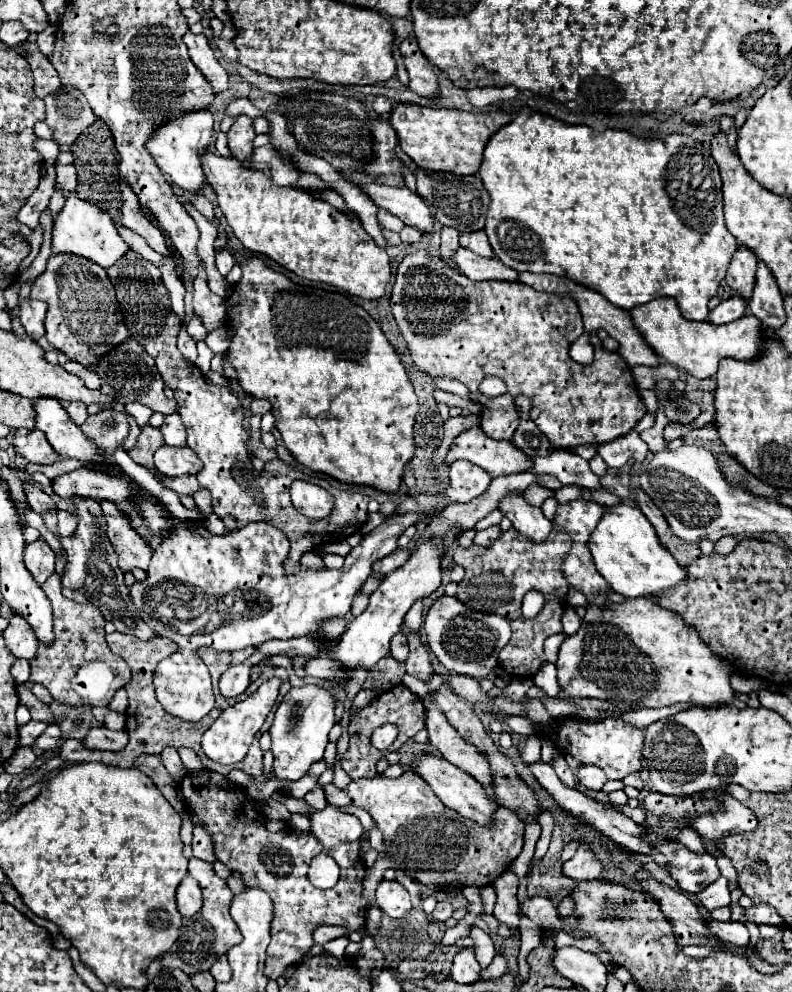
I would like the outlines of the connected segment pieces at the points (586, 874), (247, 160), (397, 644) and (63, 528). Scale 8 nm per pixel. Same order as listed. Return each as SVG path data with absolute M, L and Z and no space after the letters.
M581 845L575 853L573 859L569 859L567 863L563 863L563 877L575 879L575 881L587 881L587 879L595 879L603 873L603 865L593 857L591 849Z
M247 115L237 117L233 127L227 133L227 141L229 141L231 157L237 159L243 167L251 167L253 139L255 139L255 131L251 125L251 117L247 117Z
M397 633L391 641L391 657L399 663L405 663L409 657L409 647L407 647L407 637L403 633Z
M59 511L59 533L61 537L71 537L77 527L77 515L71 511Z

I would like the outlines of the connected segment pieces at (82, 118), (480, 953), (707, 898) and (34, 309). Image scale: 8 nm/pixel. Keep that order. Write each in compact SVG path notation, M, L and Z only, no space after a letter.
M61 87L43 101L47 105L45 123L53 129L57 143L73 145L77 137L95 121L95 113L91 111L87 99L83 99L75 87Z
M477 927L471 929L471 937L475 939L475 945L477 945L475 957L477 957L479 965L481 965L481 969L487 969L489 963L493 961L493 957L495 957L493 941L491 941L491 937L489 937L485 931L481 931L481 929L477 929Z
M725 877L717 879L713 885L703 889L701 893L697 893L697 899L707 911L713 911L717 907L729 905L731 903L731 895L729 895L729 889L727 889L727 879Z
M29 299L29 301L21 303L21 317L19 319L21 319L27 335L33 341L37 341L37 339L41 339L45 335L45 325L43 325L45 311L47 311L47 305L43 301Z

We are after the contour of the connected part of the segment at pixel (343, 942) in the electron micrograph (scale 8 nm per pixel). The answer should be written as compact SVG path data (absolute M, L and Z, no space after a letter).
M342 936L325 943L324 949L340 961L344 958L344 951L349 943L350 939L347 936Z

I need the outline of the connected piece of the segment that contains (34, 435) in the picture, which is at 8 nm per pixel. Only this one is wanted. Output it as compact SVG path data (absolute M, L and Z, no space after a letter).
M17 429L13 435L13 447L15 453L29 463L53 465L59 461L59 455L55 455L53 447L47 439L43 439L43 431L39 429Z

